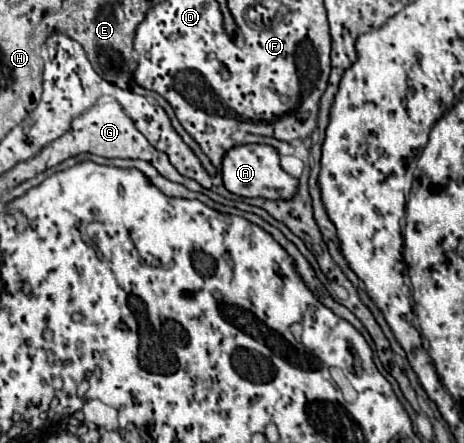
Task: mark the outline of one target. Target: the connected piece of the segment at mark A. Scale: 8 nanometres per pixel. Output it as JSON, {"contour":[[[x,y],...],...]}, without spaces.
{"contour":[[[239,145],[223,157],[223,183],[241,197],[291,199],[297,193],[297,177],[285,173],[279,165],[279,153],[271,145]]]}

